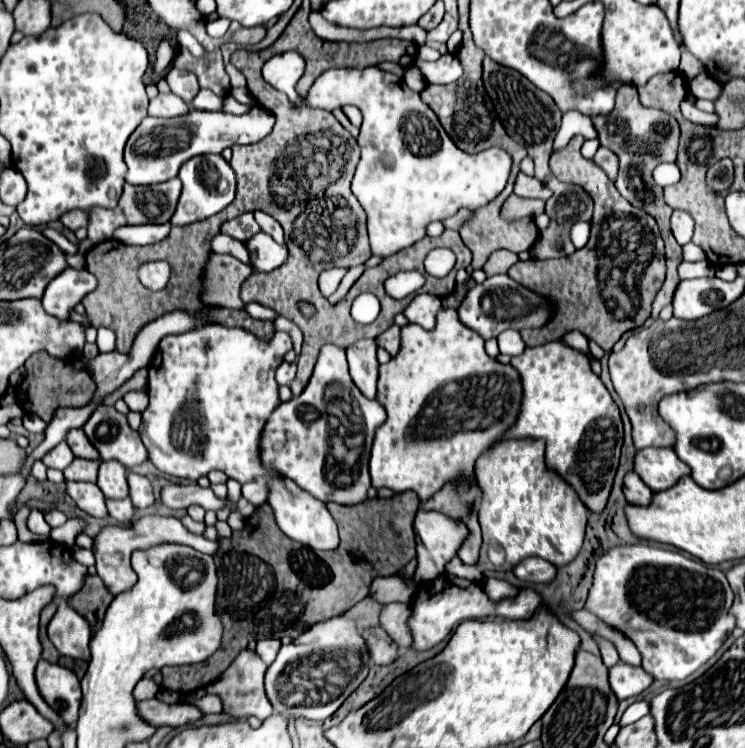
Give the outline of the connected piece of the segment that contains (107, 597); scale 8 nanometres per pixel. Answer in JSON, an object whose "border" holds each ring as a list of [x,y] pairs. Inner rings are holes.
{"border":[[[86,575],[84,587],[76,595],[72,595],[72,599],[68,599],[68,605],[90,623],[90,631],[94,635],[100,629],[106,607],[112,599],[114,595],[104,587],[98,575]]]}

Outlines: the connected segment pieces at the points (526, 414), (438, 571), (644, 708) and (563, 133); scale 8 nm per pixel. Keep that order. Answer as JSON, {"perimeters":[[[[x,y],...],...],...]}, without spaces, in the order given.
{"perimeters":[[[[564,341],[526,347],[510,363],[520,371],[524,399],[518,421],[506,431],[504,439],[544,439],[548,467],[572,483],[590,511],[600,513],[608,501],[622,449],[618,405],[600,377],[590,369],[586,355],[568,347]]],[[[424,509],[416,513],[413,528],[422,541],[422,545],[416,545],[418,567],[414,579],[418,583],[442,575],[444,565],[458,553],[470,533],[464,523],[456,523],[456,519],[448,519],[448,515],[440,515],[438,511]]],[[[636,701],[636,703],[632,703],[628,709],[626,709],[626,713],[622,715],[622,719],[620,719],[620,725],[624,727],[624,725],[628,725],[628,723],[634,723],[634,721],[638,721],[638,719],[642,719],[644,715],[648,715],[650,713],[650,703],[648,701]]],[[[568,111],[562,117],[562,125],[560,125],[558,133],[556,133],[552,151],[558,151],[564,145],[568,145],[570,137],[574,137],[574,135],[582,135],[586,139],[596,139],[598,137],[596,129],[592,127],[592,119],[590,117],[584,117],[582,113],[576,113],[576,111]]]]}

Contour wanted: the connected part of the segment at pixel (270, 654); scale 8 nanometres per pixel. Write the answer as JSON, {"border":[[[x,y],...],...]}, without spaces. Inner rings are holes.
{"border":[[[266,639],[266,641],[258,641],[256,645],[256,653],[262,657],[262,661],[266,665],[270,665],[276,659],[276,653],[280,649],[280,641],[278,639]]]}

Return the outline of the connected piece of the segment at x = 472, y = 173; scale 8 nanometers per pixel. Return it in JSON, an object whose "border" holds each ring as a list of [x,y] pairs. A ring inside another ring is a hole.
{"border":[[[378,67],[328,69],[312,83],[306,97],[296,93],[290,103],[326,111],[350,103],[362,111],[364,121],[358,135],[362,157],[350,189],[368,215],[370,251],[376,257],[420,241],[432,221],[452,217],[462,207],[488,205],[508,181],[512,159],[504,149],[490,147],[476,155],[460,151],[420,95],[400,77]]]}

